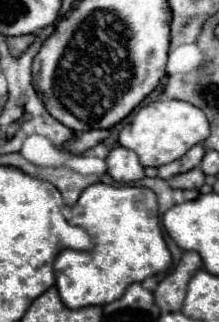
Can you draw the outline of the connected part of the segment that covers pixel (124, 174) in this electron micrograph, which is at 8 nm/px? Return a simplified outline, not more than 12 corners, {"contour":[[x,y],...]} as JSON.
{"contour":[[116,146],[108,154],[108,174],[120,184],[144,178],[134,150]]}

